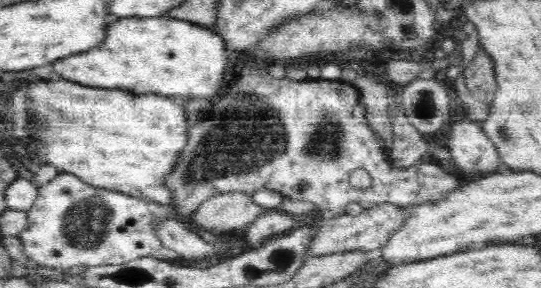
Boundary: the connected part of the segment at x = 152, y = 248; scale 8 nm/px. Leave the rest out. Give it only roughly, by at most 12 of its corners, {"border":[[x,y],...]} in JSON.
{"border":[[57,174],[17,235],[52,270],[178,262],[147,201]]}

